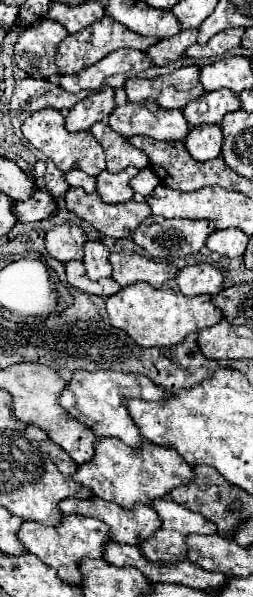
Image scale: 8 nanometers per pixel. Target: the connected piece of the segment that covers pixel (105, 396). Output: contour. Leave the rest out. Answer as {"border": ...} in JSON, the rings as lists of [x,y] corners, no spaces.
{"border":[[[76,371],[72,375],[72,381],[60,395],[60,405],[78,421],[92,427],[92,431],[98,437],[118,437],[126,445],[132,445],[132,449],[140,449],[140,429],[132,421],[124,399],[142,399],[142,401],[164,401],[168,399],[168,393],[160,387],[156,387],[148,377],[142,377],[138,373],[116,373],[116,371]]]}

